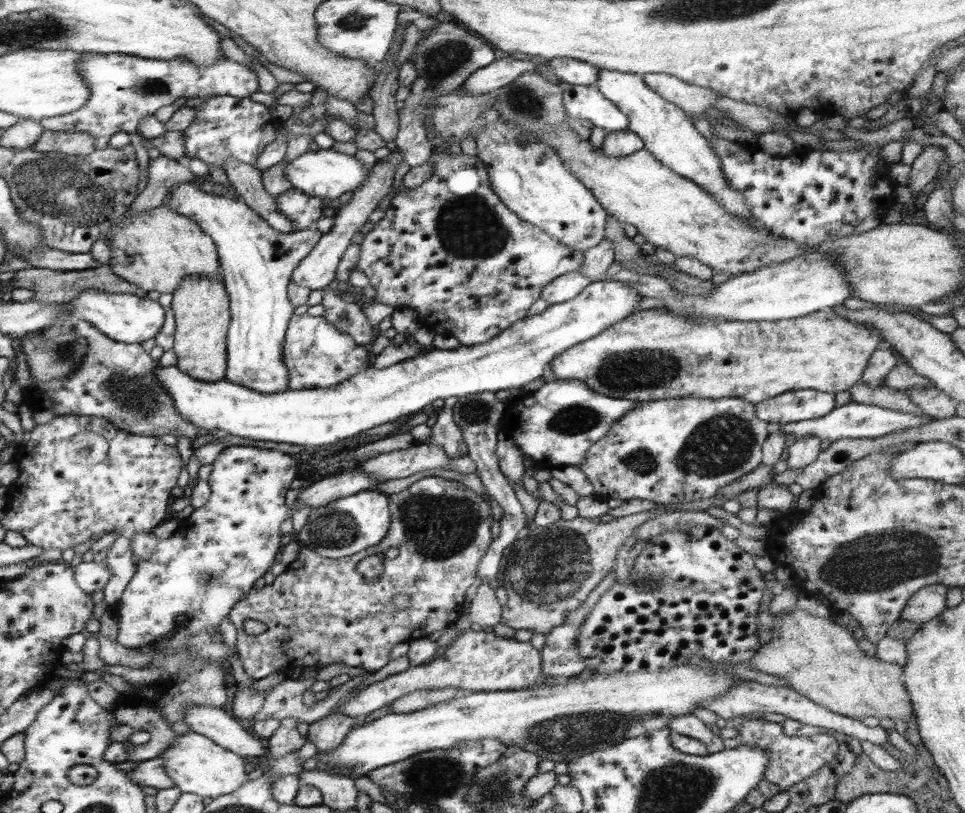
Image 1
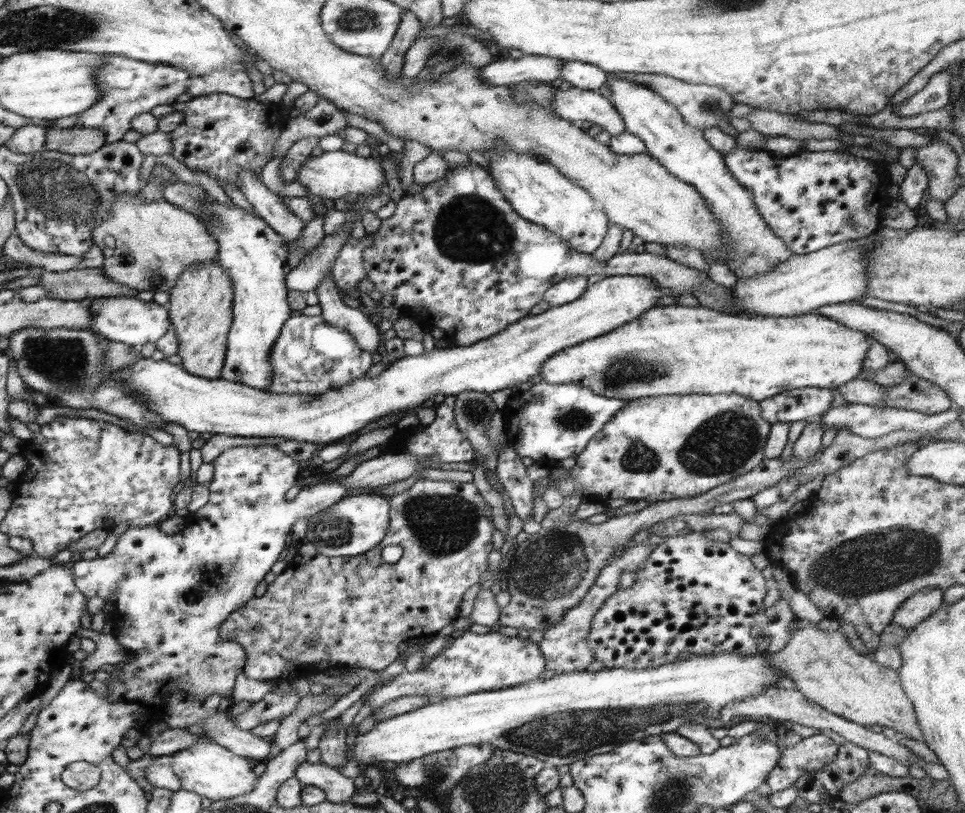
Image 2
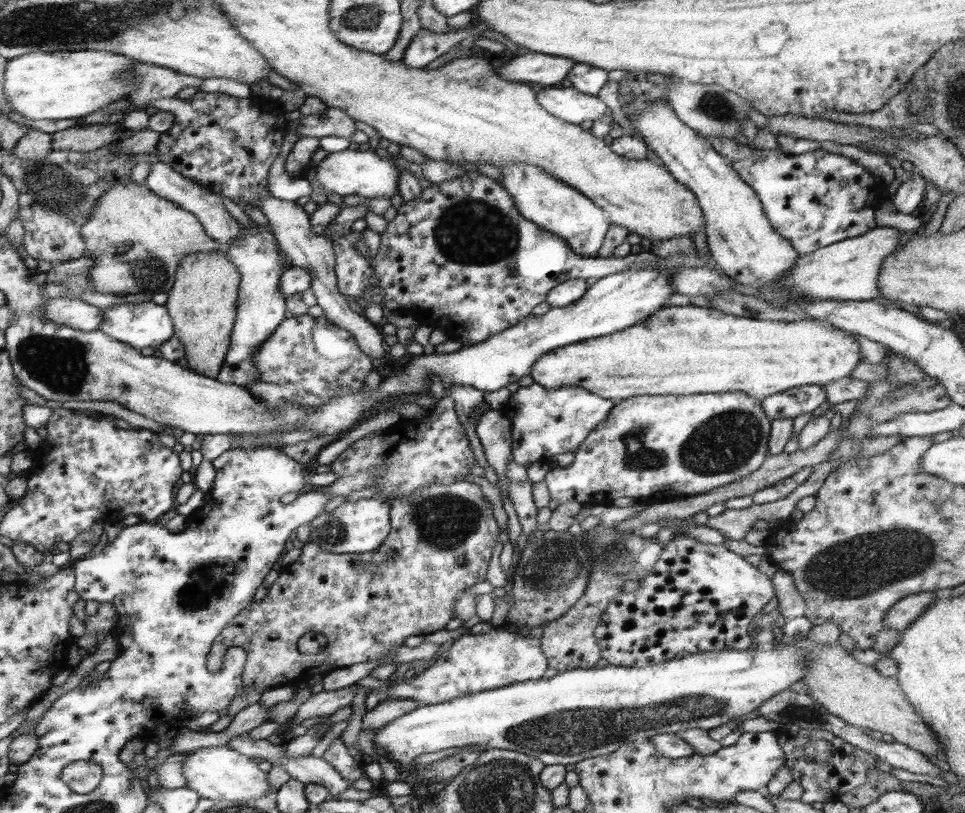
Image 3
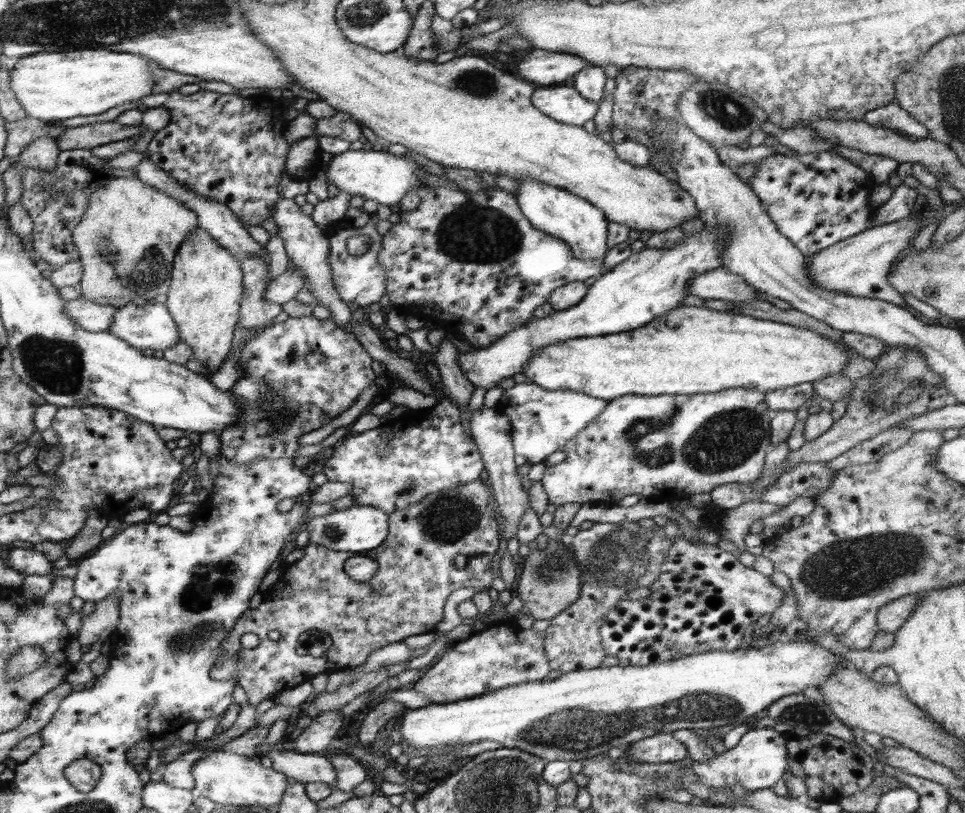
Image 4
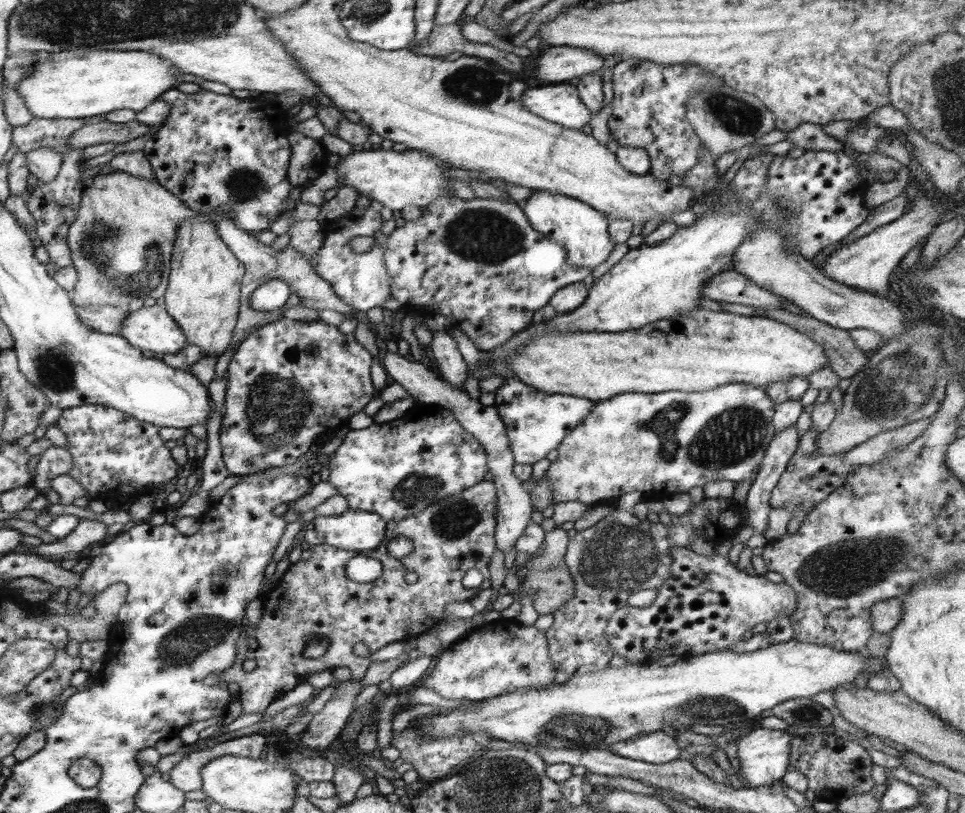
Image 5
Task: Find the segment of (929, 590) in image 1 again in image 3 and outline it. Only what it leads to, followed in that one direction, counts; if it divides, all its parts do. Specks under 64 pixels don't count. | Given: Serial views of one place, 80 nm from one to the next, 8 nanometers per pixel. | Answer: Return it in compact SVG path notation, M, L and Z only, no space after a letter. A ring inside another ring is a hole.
M920 592L905 596L895 602L885 614L883 623L885 628L905 631L935 601L940 592Z

